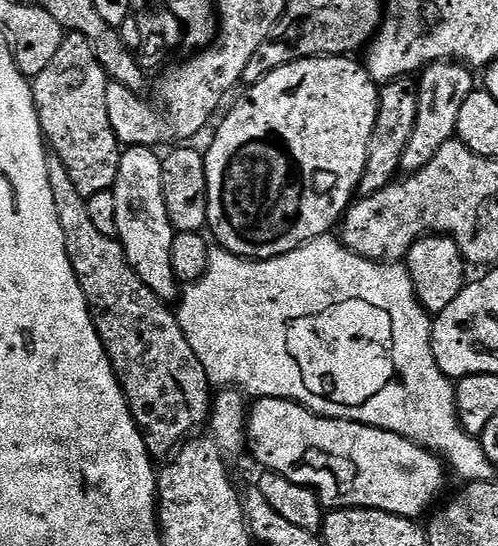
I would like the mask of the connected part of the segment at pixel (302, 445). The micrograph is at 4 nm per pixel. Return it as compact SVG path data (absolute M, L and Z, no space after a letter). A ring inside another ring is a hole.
M256 398L251 403L248 416L248 441L246 446L250 454L252 450L253 456L264 465L263 469L265 471L281 474L286 480L290 480L299 486L304 486L308 490L313 490L320 498L321 506L334 510L346 510L349 508L381 510L382 512L390 512L403 518L416 520L421 517L419 514L439 496L440 489L444 486L444 470L446 474L445 463L442 461L440 455L433 454L425 446L419 446L416 442L411 442L409 438L403 438L389 430L380 430L376 426L364 426L361 422L348 422L344 418L326 418L322 414L315 414L313 410L306 409L305 406L298 405L296 402L287 402L285 398Z

